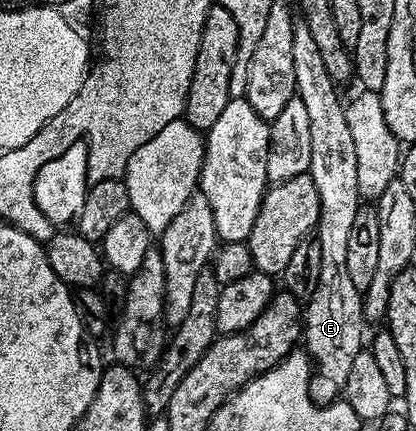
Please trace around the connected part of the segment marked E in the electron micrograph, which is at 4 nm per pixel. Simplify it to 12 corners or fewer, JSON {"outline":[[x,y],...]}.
{"outline":[[294,23],[311,121],[319,286],[303,308],[315,404],[344,393],[367,327],[347,271],[363,199],[346,105],[311,30]]}

